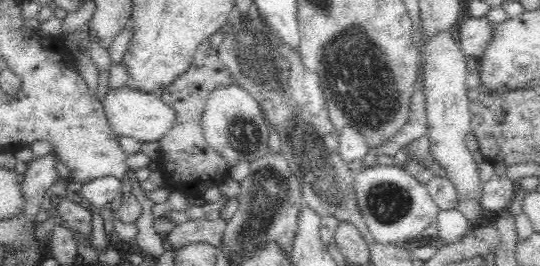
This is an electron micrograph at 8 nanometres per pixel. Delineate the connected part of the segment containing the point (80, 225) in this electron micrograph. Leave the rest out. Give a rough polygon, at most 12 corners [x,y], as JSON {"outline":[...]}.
{"outline":[[52,198],[52,209],[79,231],[76,241],[88,245],[92,215],[68,198]]}

